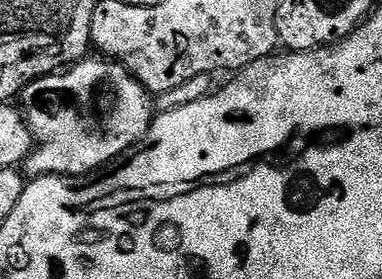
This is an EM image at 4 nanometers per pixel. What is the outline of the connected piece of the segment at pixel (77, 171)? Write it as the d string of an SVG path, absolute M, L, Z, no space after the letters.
M88 57L43 79L33 81L21 92L21 110L31 130L33 146L25 160L28 176L90 175L128 154L151 127L153 99L130 71L106 57Z

